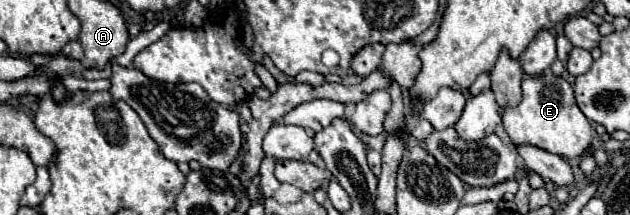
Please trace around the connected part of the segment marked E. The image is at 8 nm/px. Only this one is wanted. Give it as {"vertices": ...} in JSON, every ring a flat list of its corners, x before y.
{"vertices":[[546,71,538,79,524,79,520,105,504,111,502,121,514,145,534,145,566,159,580,157,592,143,592,125,574,103,572,85,566,79,556,77,552,71]]}

